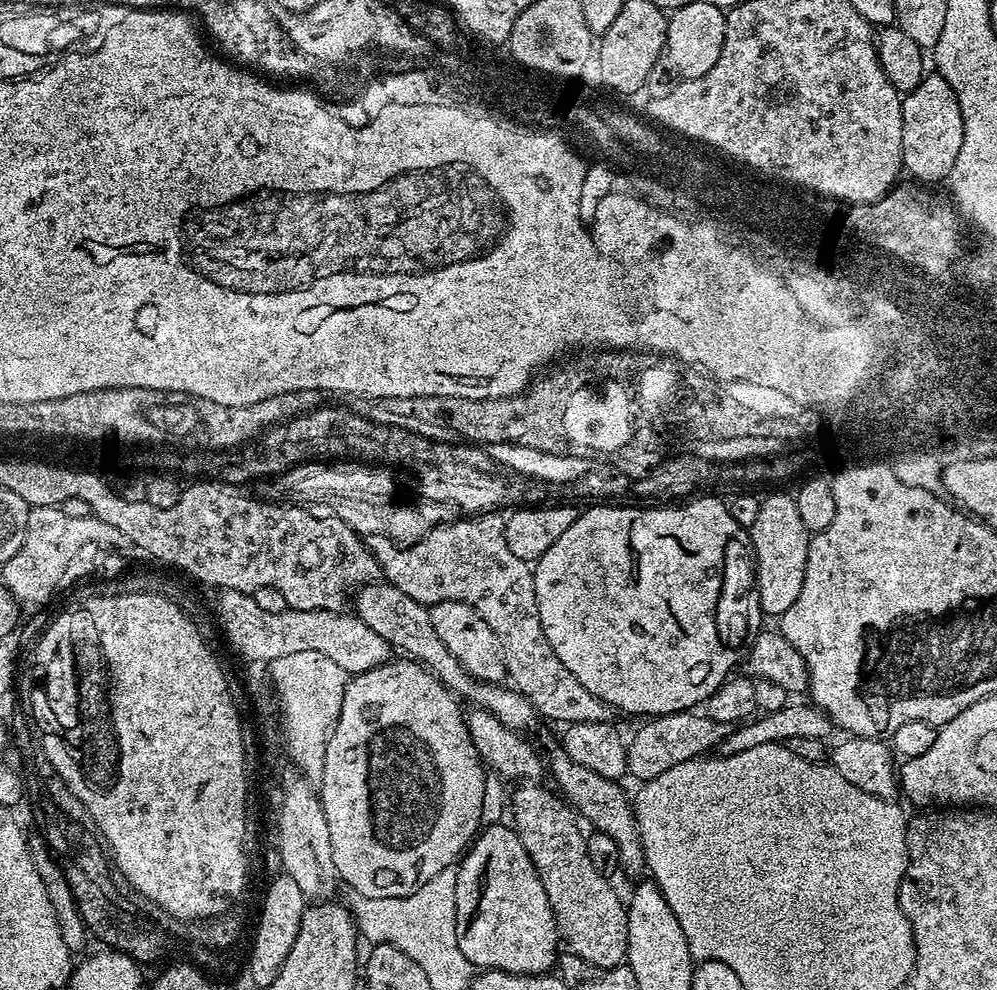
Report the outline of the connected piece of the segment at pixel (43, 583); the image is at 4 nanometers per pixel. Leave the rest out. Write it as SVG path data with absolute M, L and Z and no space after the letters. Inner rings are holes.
M59 506L29 507L26 522L26 538L18 554L2 566L2 582L12 591L17 601L28 604L44 604L63 588L71 586L84 576L84 568L96 568L104 564L108 556L104 552L116 552L129 547L130 541L122 530L102 522L92 515L84 518L70 518Z

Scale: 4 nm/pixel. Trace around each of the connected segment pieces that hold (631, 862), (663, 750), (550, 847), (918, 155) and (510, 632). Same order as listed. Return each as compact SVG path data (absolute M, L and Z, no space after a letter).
M556 746L546 752L546 768L552 771L551 783L558 789L559 795L581 817L584 816L592 823L591 827L597 832L605 832L618 844L620 851L620 866L626 873L644 872L644 851L640 845L640 835L636 829L636 819L632 813L629 793L624 793L617 781L610 778L602 778L602 774L594 774L592 770L586 770L584 766L578 766L572 758L566 755L563 747Z
M696 710L686 712L671 712L665 716L653 716L645 719L644 724L636 733L633 734L632 740L627 741L628 749L628 771L629 777L633 776L636 782L643 782L650 778L658 778L658 774L666 774L666 770L670 770L674 766L678 766L687 760L694 760L703 757L710 748L715 749L720 741L726 739L731 734L733 725L726 722L714 722L714 718L705 716Z
M524 782L517 788L520 789L510 796L510 824L516 829L522 846L526 846L526 854L530 854L534 870L538 870L538 878L542 878L542 887L546 889L546 898L550 898L550 910L554 910L556 931L563 947L599 968L613 968L625 963L628 954L628 910L622 896L620 900L619 894L612 889L613 881L594 870L590 854L586 854L585 829L576 825L577 813L551 787L543 788L540 782Z
M928 74L913 92L901 99L902 106L902 158L900 163L913 181L924 186L947 181L952 173L954 158L962 150L962 110L954 90L939 74Z
M488 510L473 515L468 520L453 519L437 524L420 540L401 546L385 536L367 537L383 579L394 585L402 594L410 594L414 602L431 606L438 602L462 602L470 606L494 630L500 653L504 659L504 671L511 687L526 697L541 717L561 720L561 725L582 722L609 723L614 709L602 698L594 698L562 662L550 646L542 630L538 614L538 602L534 590L533 565L517 558L506 546L503 515Z

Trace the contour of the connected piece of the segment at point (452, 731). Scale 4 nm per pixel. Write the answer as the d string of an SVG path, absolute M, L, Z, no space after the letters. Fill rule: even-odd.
M393 658L377 668L355 673L348 681L342 698L342 710L326 742L326 758L318 781L318 797L330 826L330 850L334 854L337 877L366 898L402 898L414 894L440 870L455 865L481 831L479 819L486 769L468 733L465 713L460 713L459 706L453 693L445 688L440 679L411 658Z

